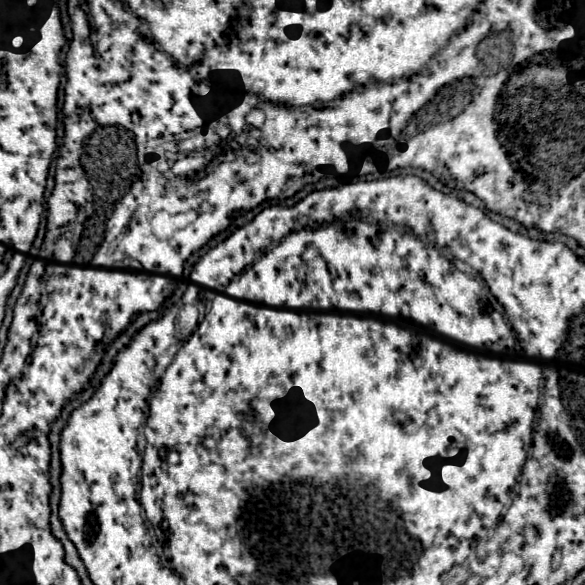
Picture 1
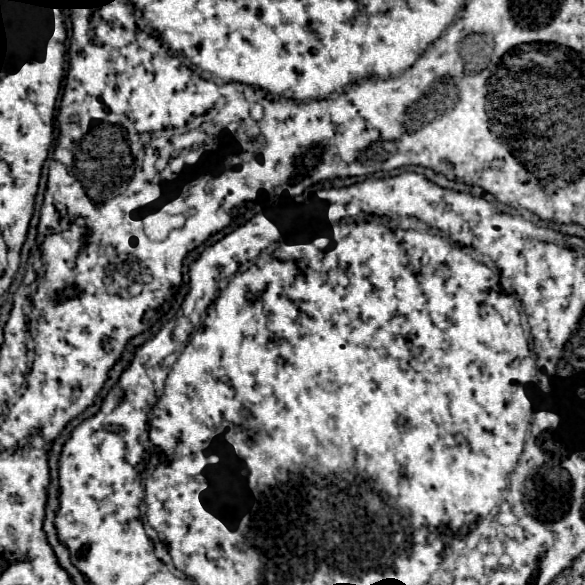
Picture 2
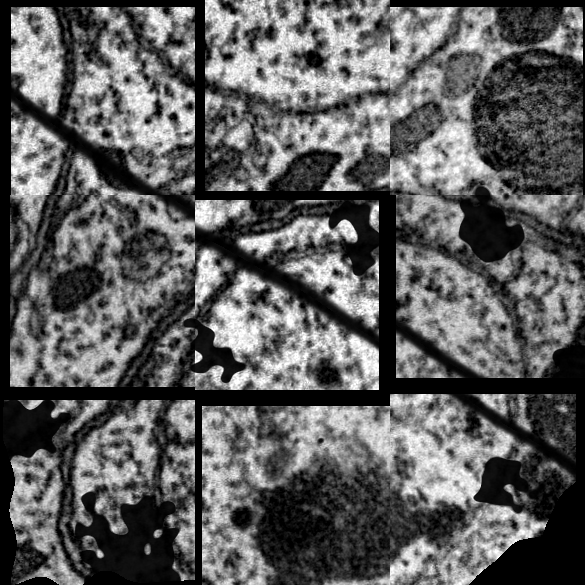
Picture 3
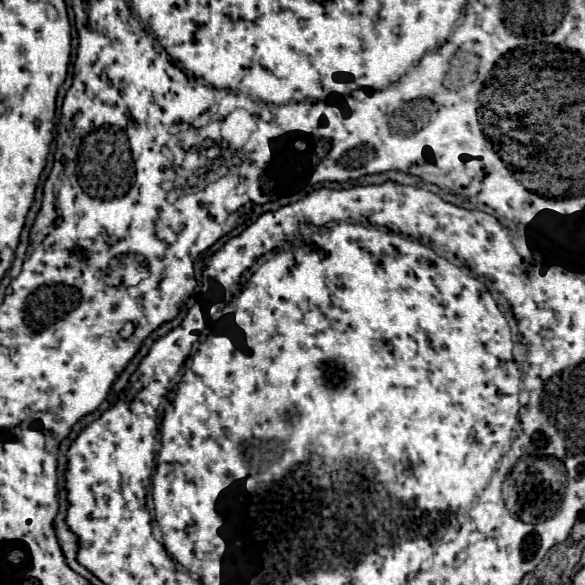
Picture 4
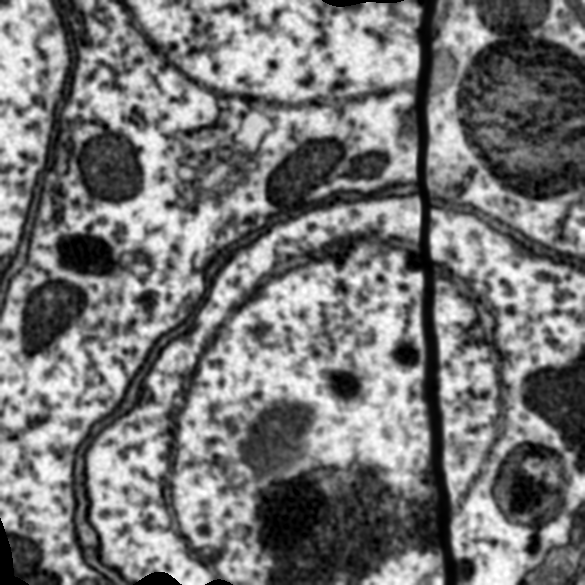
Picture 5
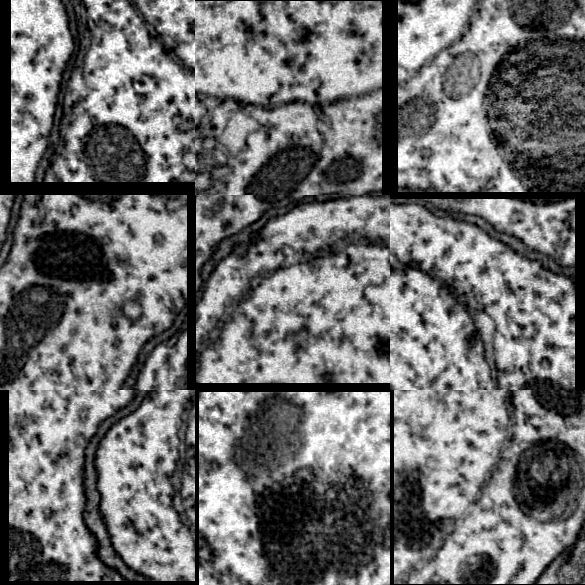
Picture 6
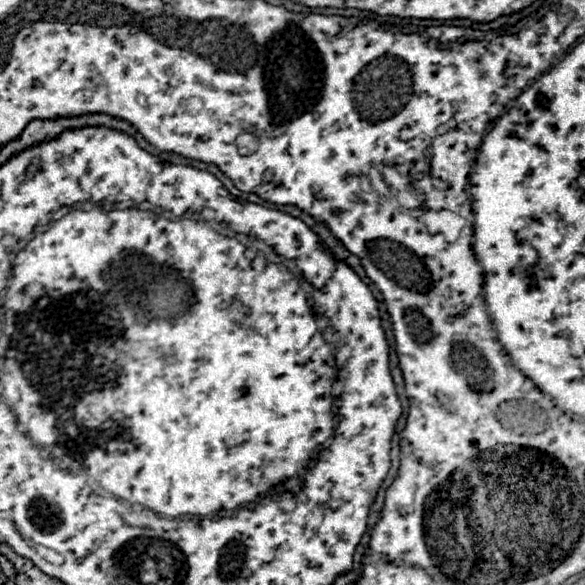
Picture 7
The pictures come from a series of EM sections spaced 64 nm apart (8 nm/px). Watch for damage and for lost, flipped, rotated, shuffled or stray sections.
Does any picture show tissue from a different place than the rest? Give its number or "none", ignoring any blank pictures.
none

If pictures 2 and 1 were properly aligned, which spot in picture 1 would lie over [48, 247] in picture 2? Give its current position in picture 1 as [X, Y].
[55, 243]

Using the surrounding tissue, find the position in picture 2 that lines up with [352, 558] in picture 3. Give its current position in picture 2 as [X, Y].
[338, 553]

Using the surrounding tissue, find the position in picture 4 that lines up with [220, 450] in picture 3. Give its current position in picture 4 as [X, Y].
[205, 446]

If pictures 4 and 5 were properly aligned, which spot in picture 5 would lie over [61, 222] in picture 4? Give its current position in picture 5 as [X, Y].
[66, 218]

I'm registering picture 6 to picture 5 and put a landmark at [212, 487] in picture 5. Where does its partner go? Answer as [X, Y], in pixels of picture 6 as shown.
[207, 488]

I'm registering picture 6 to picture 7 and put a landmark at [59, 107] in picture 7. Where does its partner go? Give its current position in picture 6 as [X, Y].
[81, 490]

